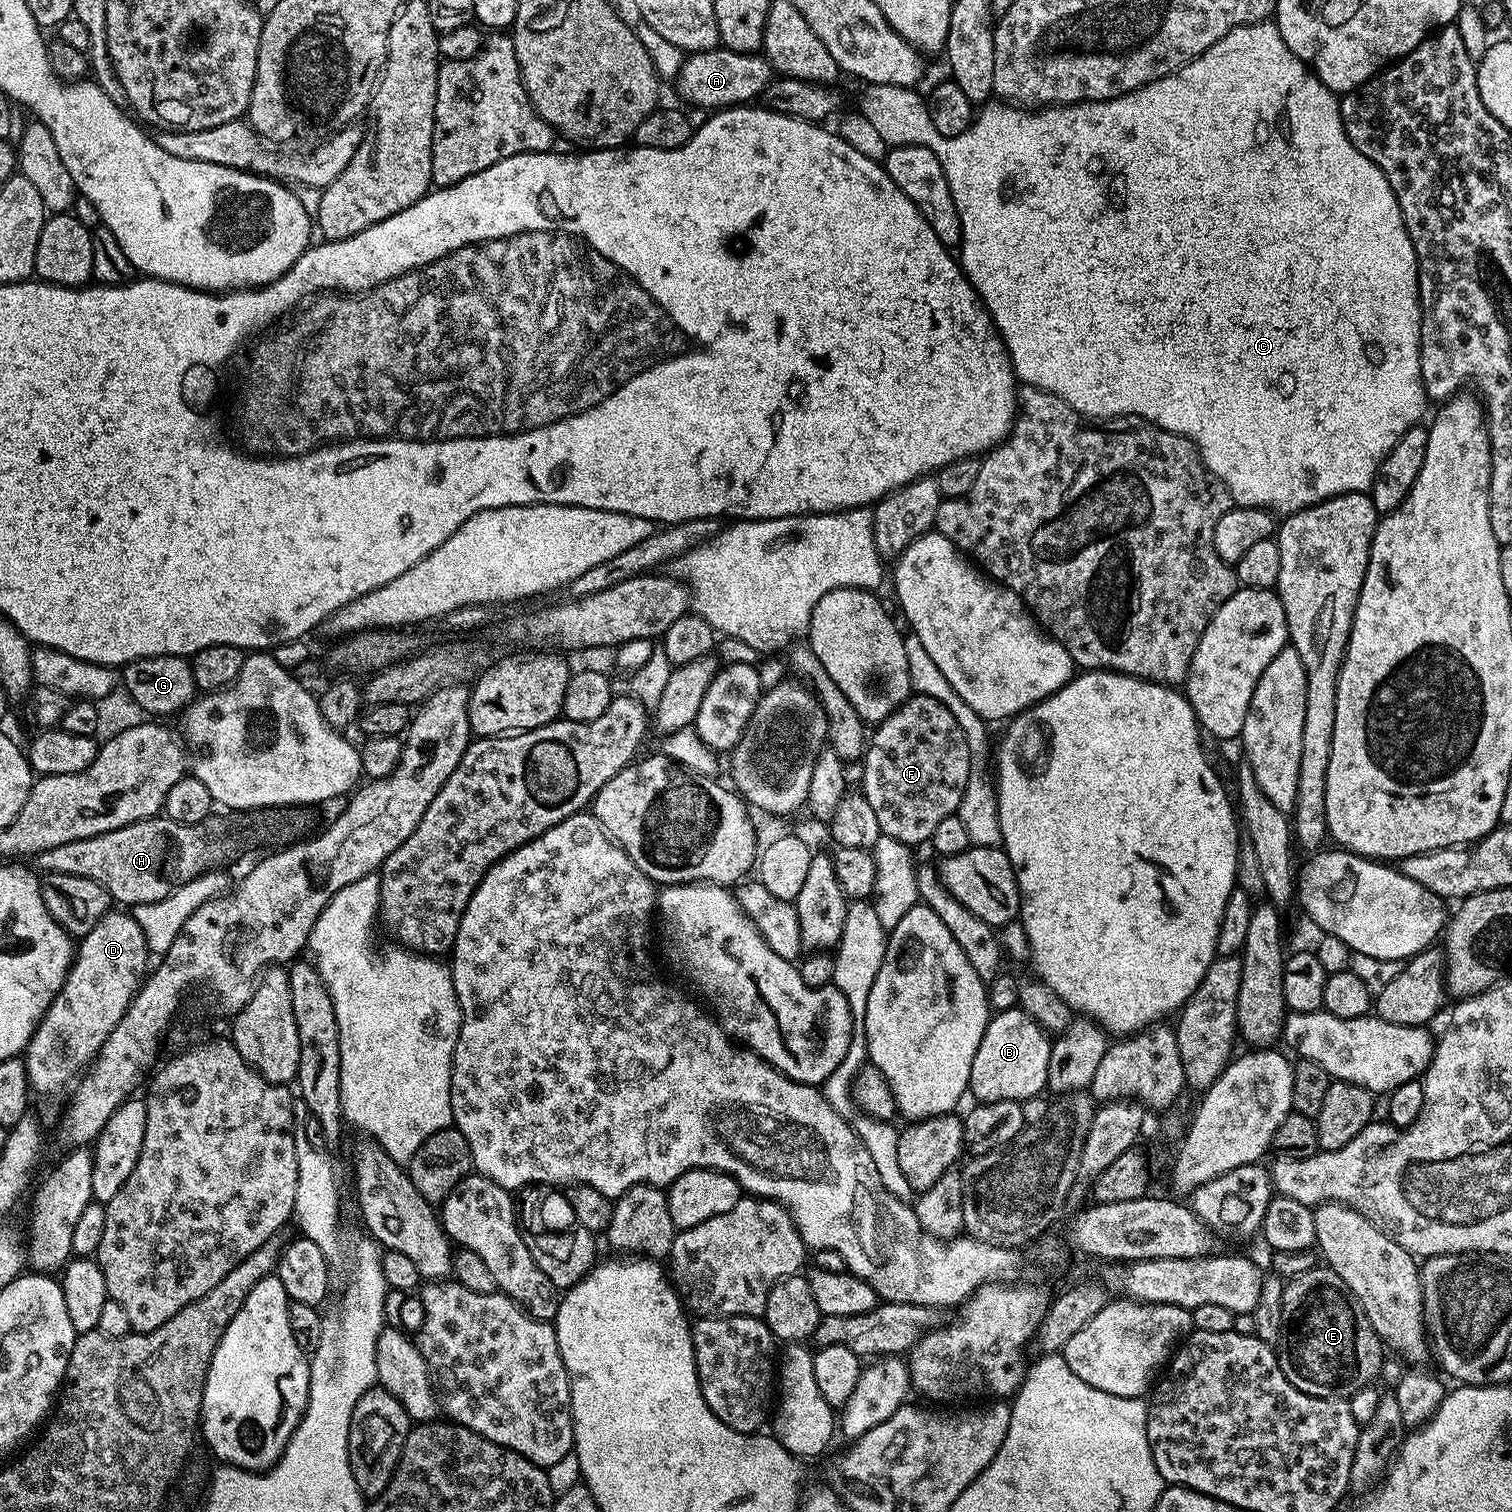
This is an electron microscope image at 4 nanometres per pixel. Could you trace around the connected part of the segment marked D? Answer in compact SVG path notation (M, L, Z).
M109 910L79 941L64 985L52 1000L51 1006L48 1007L48 1013L40 1020L36 1032L32 1035L32 1041L28 1043L26 1049L28 1082L31 1091L35 1095L37 1092L44 1100L58 1099L63 1094L64 1087L72 1079L75 1081L95 1061L96 1057L100 1055L101 1046L124 1023L124 1017L128 1015L128 1010L132 1007L142 987L142 981L149 975L148 936L144 933L144 928L135 915L127 916L127 911L118 911L122 912Z

